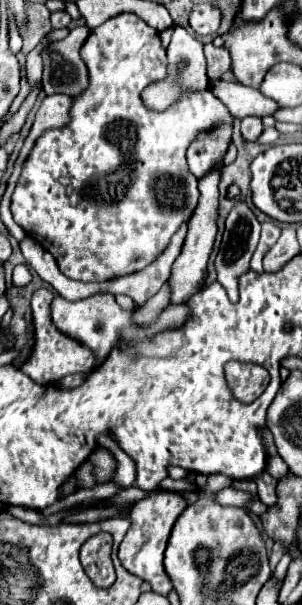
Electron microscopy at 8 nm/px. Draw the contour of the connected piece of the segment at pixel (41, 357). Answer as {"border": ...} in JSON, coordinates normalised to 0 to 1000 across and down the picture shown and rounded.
{"border":[[[132,478],[113,491],[106,491],[106,517],[113,517],[113,540],[119,540],[119,570],[113,570],[113,583],[106,590],[86,597],[86,603],[73,607],[73,613],[86,620],[99,620],[119,633],[152,636],[152,633],[185,633],[219,620],[245,620],[245,617],[285,617],[305,610],[305,603],[318,600],[318,590],[305,587],[305,580],[272,570],[265,564],[238,560],[232,554],[205,550],[166,521],[166,501],[179,494],[179,484]]]}

